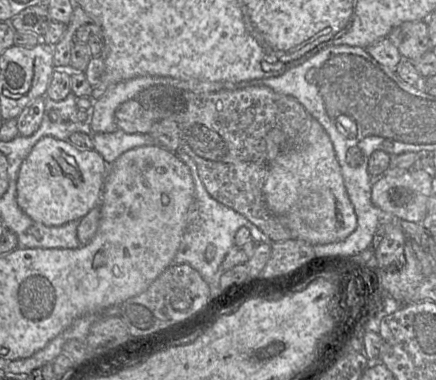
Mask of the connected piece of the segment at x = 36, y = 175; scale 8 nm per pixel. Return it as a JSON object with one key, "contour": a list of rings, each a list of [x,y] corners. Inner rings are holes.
{"contour":[[[42,137],[20,166],[16,201],[31,219],[45,226],[79,220],[100,205],[109,165],[94,149],[79,150],[70,141]]]}

